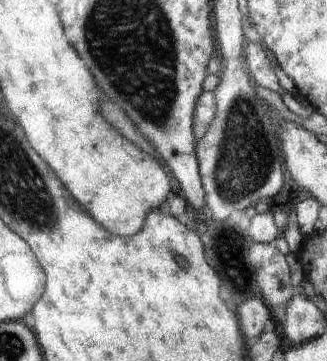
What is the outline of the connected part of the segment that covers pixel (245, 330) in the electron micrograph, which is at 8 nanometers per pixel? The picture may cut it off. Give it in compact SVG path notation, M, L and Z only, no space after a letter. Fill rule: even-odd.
M257 297L246 300L238 306L238 323L245 340L256 339L273 316L270 308Z

